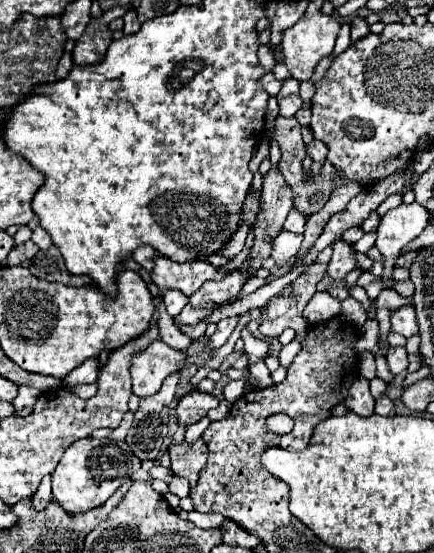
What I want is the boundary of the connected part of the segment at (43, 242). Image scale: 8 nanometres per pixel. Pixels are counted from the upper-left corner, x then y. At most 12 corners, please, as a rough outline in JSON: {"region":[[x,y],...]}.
{"region":[[37,226],[31,238],[41,250],[51,248],[51,236]]}

